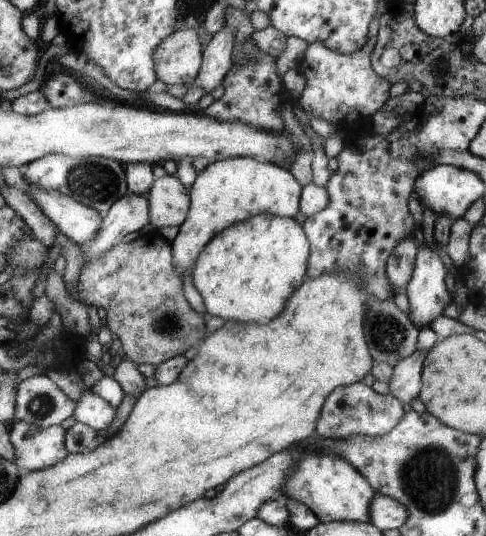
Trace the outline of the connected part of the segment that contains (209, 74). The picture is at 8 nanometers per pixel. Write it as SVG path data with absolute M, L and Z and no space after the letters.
M223 26L204 48L204 64L193 84L179 87L168 86L168 93L177 99L183 98L189 88L195 87L211 94L217 86L223 84L233 67L235 32L229 26Z

